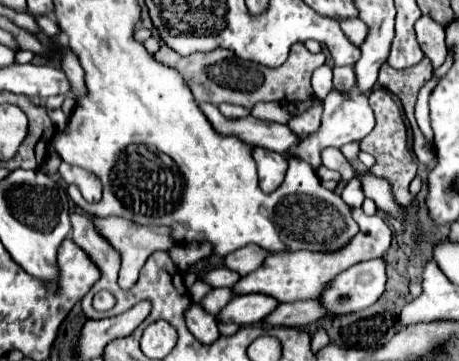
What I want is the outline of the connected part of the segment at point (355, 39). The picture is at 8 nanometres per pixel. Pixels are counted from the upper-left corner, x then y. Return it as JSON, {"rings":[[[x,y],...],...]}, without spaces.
{"rings":[[[335,17],[335,21],[339,23],[339,27],[343,29],[343,33],[347,33],[349,41],[355,43],[357,47],[361,47],[361,43],[365,41],[369,29],[367,25],[361,21],[361,19],[341,19],[341,17]]]}

